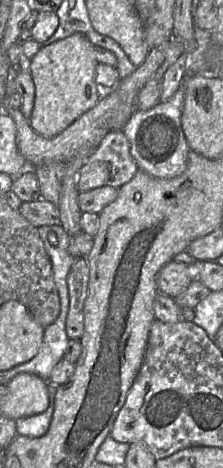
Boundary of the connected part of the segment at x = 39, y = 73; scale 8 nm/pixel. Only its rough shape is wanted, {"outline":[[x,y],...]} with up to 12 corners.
{"outline":[[81,33],[30,60],[28,121],[63,132],[104,94],[95,45]]}

